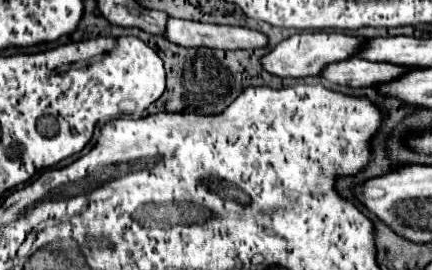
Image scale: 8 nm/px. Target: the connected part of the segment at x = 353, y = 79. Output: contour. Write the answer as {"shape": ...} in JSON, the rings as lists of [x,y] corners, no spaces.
{"shape":[[[351,59],[351,61],[339,61],[339,65],[327,65],[319,77],[341,85],[341,87],[369,87],[375,83],[391,81],[405,73],[405,67],[389,65],[389,63],[371,63],[363,59]]]}

